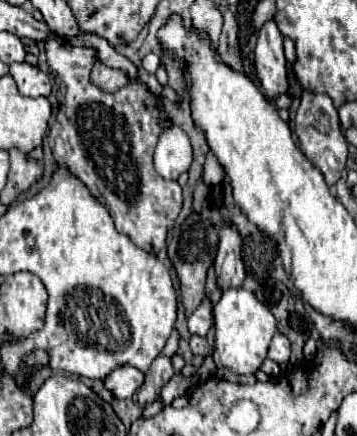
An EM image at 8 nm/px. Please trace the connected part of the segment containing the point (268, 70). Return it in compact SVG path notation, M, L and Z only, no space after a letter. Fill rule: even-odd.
M273 21L257 33L255 49L255 71L267 101L273 101L277 95L287 93L287 61L283 55L283 35L279 33Z

